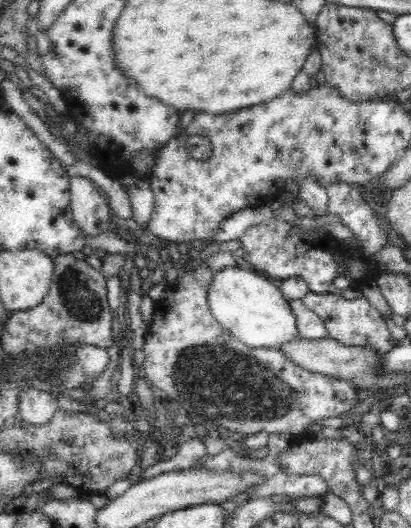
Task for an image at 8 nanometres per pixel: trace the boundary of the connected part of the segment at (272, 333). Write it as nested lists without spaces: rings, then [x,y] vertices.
[[[237,265],[227,266],[213,275],[207,288],[207,307],[215,321],[238,341],[261,350],[262,347],[275,349],[297,337],[295,315],[283,294],[267,277]]]

